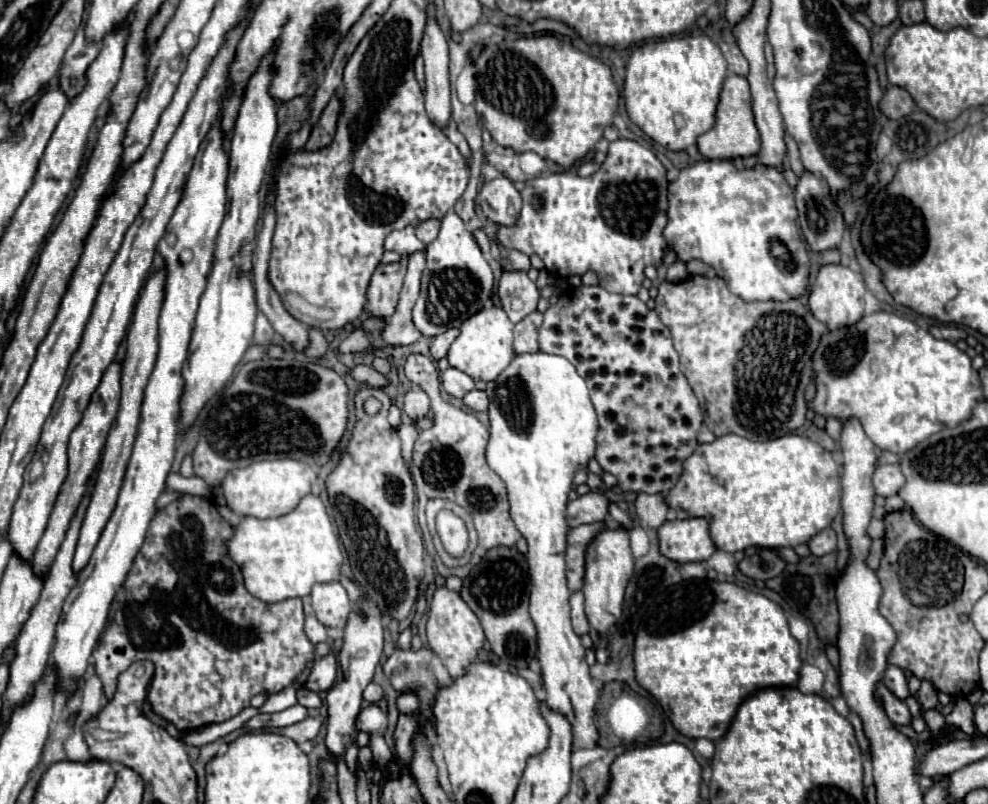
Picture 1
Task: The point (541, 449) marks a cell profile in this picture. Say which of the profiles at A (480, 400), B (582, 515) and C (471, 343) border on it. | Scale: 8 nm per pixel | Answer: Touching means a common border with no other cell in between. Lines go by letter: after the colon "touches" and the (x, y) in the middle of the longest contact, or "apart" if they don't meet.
A: touches (488, 401)
B: touches (565, 515)
C: touches (502, 370)

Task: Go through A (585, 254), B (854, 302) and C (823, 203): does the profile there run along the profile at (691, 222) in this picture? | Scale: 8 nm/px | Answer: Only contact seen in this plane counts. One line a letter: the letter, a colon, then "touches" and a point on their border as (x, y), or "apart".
A: touches (667, 217)
B: touches (808, 287)
C: touches (799, 225)

